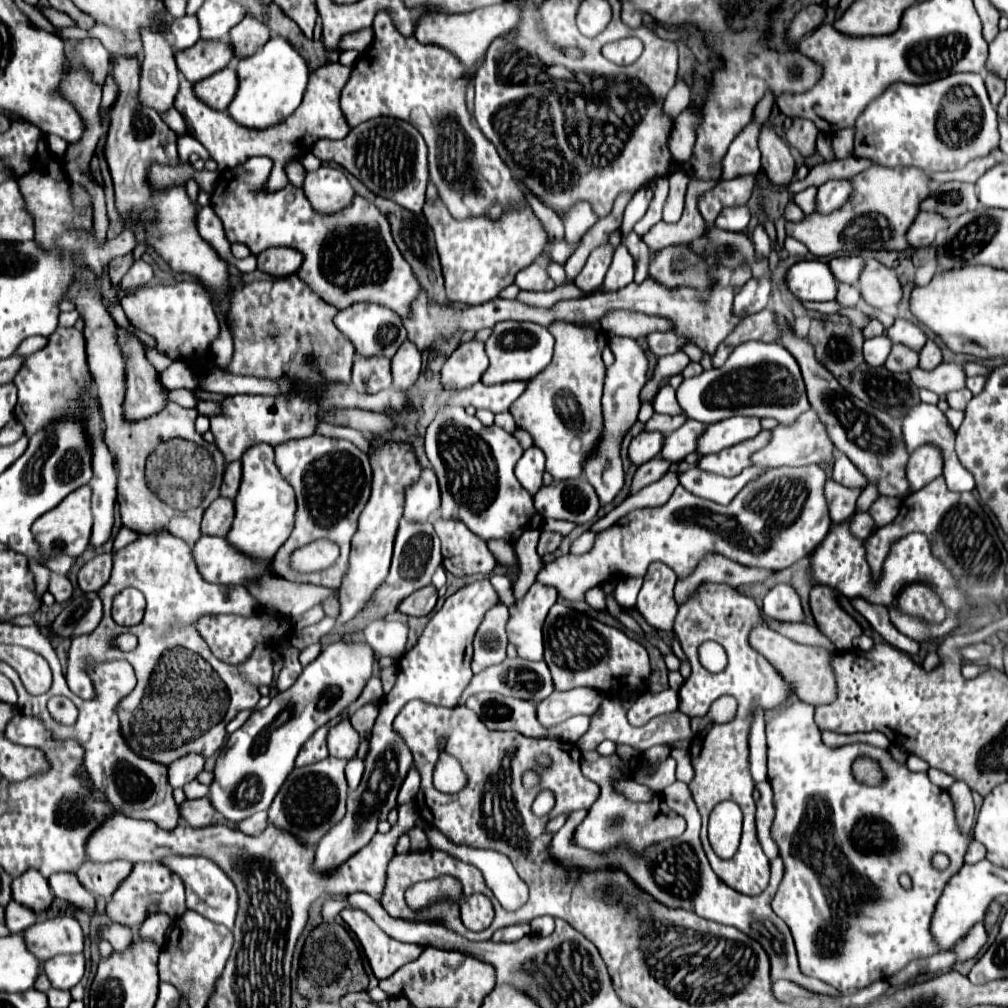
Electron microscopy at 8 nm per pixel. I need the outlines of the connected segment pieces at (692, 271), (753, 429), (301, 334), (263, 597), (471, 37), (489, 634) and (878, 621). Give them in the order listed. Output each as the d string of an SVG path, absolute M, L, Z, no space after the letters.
M688 245L666 247L654 253L650 275L668 287L692 285L696 289L708 289L712 285L712 275L708 275L706 261L692 253Z
M730 417L720 423L706 425L706 431L698 437L696 451L700 455L718 453L740 441L752 439L754 435L760 433L760 429L762 429L760 419L754 419L754 417Z
M298 275L248 283L240 291L234 291L230 301L236 347L230 373L256 377L288 375L292 379L304 379L310 385L320 385L326 379L350 383L356 351L332 323L338 309L314 295Z
M262 575L262 579L252 579L246 583L246 589L260 605L274 605L288 617L298 617L314 605L326 601L330 595L338 597L340 591L318 585L298 585L274 575Z
M510 1L474 9L468 13L458 13L458 15L440 13L440 11L424 11L414 27L414 35L420 43L438 43L440 47L454 51L454 55L458 55L458 59L462 59L466 67L472 67L478 59L486 55L486 49L490 47L490 43L496 37L512 31L518 25L518 21L520 21L520 7Z
M498 603L492 607L476 637L474 637L474 657L472 657L472 671L480 673L490 665L502 663L507 657L507 633L506 623L508 621L508 607Z
M854 597L850 599L852 601L852 607L864 615L868 619L868 623L894 647L902 649L904 653L908 655L916 655L919 652L921 645L913 639L908 639L906 635L896 630L896 627L890 623L890 615L888 615L888 609L884 605L876 605L876 603L870 603L862 597Z

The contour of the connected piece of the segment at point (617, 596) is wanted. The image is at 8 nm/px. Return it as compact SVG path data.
M622 579L616 583L612 597L624 611L630 611L636 605L636 597L638 597L640 587L642 587L642 579Z

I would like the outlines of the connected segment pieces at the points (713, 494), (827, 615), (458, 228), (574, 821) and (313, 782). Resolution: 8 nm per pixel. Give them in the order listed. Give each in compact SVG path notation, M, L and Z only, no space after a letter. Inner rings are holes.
M688 467L686 471L680 473L680 485L698 497L704 497L716 503L730 503L730 499L734 499L734 495L746 485L746 481L758 477L760 473L762 473L760 467L750 467L740 475L728 479L698 467Z
M814 587L810 607L820 633L824 633L838 651L852 649L852 639L862 635L862 629L844 609L840 609L834 591L828 587Z
M438 199L434 205L424 205L424 215L436 237L436 249L440 255L446 295L450 303L478 305L498 297L504 287L514 283L516 273L522 267L528 267L528 263L532 263L532 259L548 243L540 221L528 209L510 211L500 221L492 221L486 217L456 221Z
M674 757L664 759L652 776L647 776L641 769L637 769L633 779L639 784L648 786L655 792L663 791L662 795L668 803L668 807L686 819L686 831L680 837L662 841L658 847L648 847L646 855L642 855L642 859L638 859L638 863L634 863L634 859L630 859L630 855L626 855L626 851L592 853L592 851L586 851L586 849L580 849L580 847L572 847L574 829L586 817L586 811L574 811L574 813L568 815L564 827L552 837L550 853L558 861L562 861L566 869L578 871L578 873L582 869L586 869L586 871L620 869L634 881L636 887L640 887L644 893L652 895L658 903L662 903L666 907L688 909L688 911L694 911L696 915L706 917L710 921L718 921L722 925L736 927L738 931L742 931L748 937L756 939L766 949L766 953L770 957L770 979L772 981L786 979L786 981L792 981L792 983L796 983L796 985L800 985L800 987L804 987L812 993L818 993L818 995L840 995L838 989L822 983L820 979L806 977L800 971L790 929L770 907L770 901L772 901L776 889L766 889L760 895L750 897L750 895L742 895L742 893L734 891L732 887L728 887L726 883L722 883L716 877L716 873L712 871L712 867L706 859L702 843L700 843L700 811L698 811L698 807L696 807L696 803L690 795L688 785L676 780L676 759Z
M326 757L318 763L294 769L272 801L272 807L268 811L270 823L290 831L306 845L316 845L318 839L322 839L322 835L326 835L326 831L334 823L338 823L346 813L346 795L348 795L348 785L344 777L346 763L348 763L346 759Z

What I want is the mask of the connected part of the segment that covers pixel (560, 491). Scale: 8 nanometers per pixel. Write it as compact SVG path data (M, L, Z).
M582 477L542 485L534 495L534 505L544 519L564 519L578 525L596 519L600 509L594 487Z

